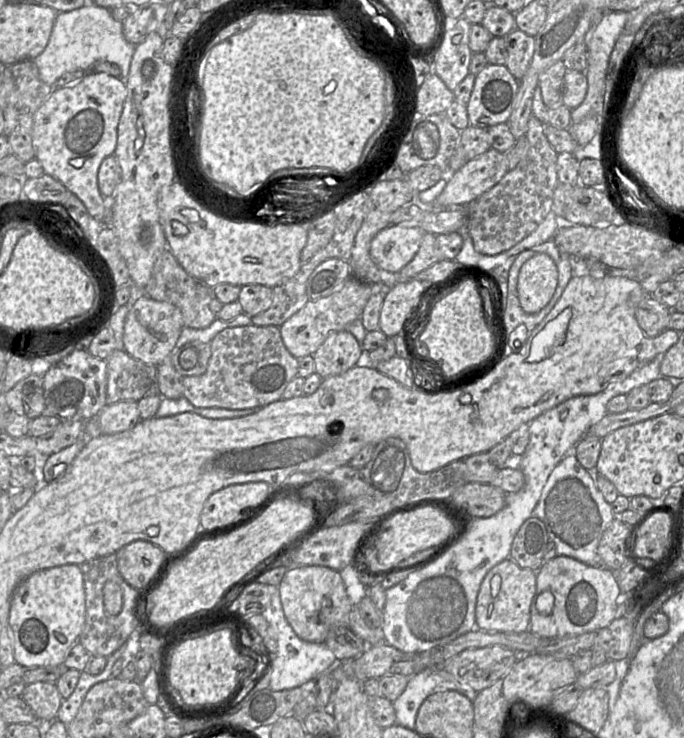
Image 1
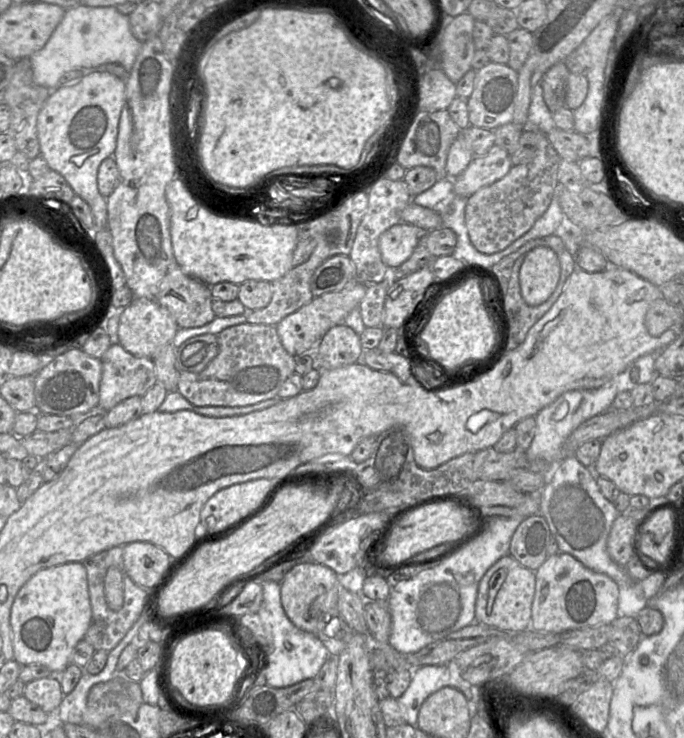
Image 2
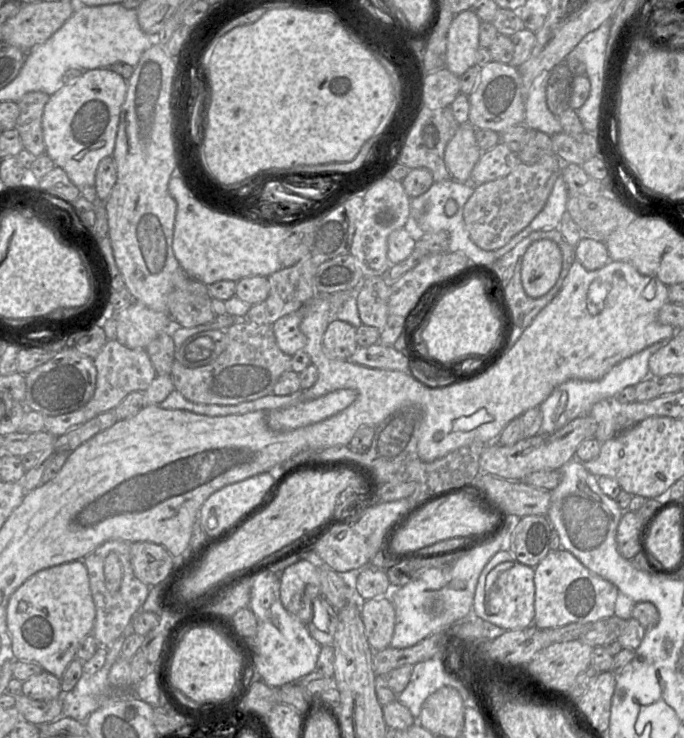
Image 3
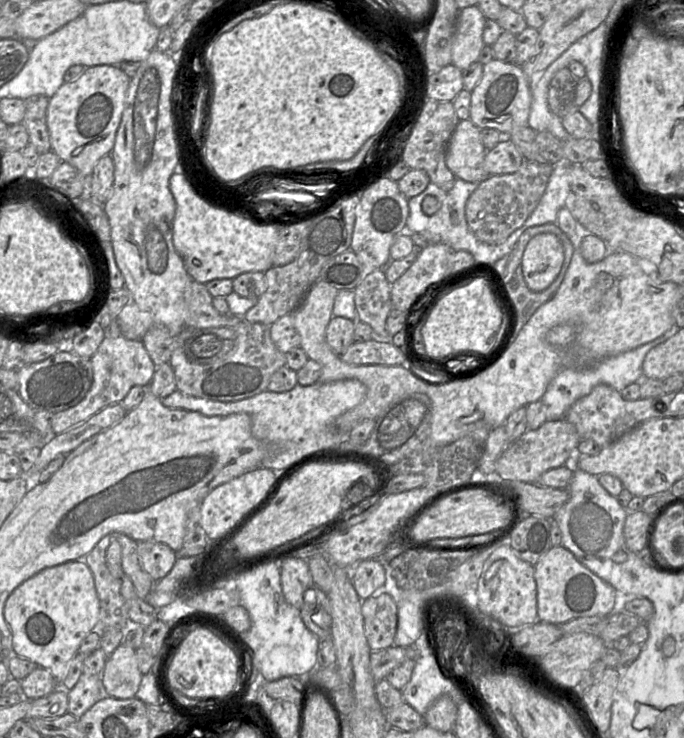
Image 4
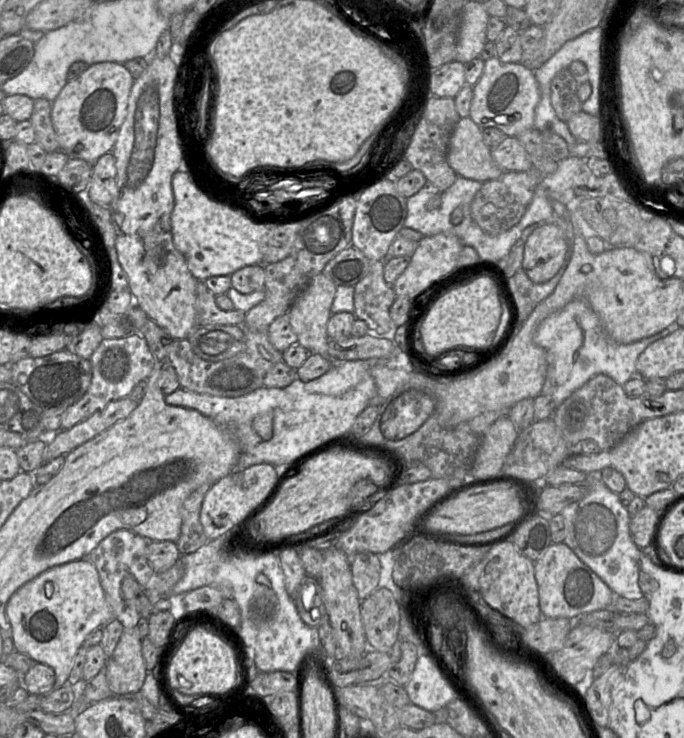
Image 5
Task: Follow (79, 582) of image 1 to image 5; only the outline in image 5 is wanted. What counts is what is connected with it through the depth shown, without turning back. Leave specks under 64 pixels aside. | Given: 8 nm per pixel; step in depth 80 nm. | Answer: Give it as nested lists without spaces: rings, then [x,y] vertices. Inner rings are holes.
[[[88,558],[53,566],[26,582],[9,599],[6,605],[6,615],[12,626],[15,650],[28,655],[35,662],[51,666],[55,672],[54,689],[67,683],[74,658],[86,636],[115,618],[101,586],[98,570]]]

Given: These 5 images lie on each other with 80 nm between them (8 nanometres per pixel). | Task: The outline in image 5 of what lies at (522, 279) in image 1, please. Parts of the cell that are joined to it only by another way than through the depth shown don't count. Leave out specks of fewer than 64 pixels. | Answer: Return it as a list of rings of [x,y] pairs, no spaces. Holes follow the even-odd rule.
[[[553,224],[536,228],[528,237],[522,268],[535,284],[552,279],[561,268],[567,252],[563,231]]]

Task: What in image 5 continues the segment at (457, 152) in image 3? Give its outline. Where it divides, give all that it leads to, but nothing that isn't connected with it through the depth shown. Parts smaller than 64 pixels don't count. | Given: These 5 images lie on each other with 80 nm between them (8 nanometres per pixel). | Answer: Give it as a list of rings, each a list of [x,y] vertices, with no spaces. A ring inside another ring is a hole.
[[[460,117],[456,123],[448,144],[447,162],[458,176],[464,178],[486,182],[499,178],[503,172],[521,172],[521,171],[503,171],[492,159],[491,149],[484,143],[482,129],[478,127],[470,117]]]

